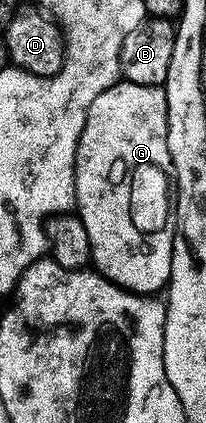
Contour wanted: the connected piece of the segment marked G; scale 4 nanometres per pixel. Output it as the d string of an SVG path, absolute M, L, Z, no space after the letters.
M120 81L105 89L105 93L89 105L85 117L85 129L81 129L81 137L77 141L77 153L75 154L75 207L79 219L85 225L85 233L89 233L89 245L91 246L91 263L94 270L103 275L109 281L113 281L119 287L127 291L134 291L137 295L155 295L162 292L171 281L171 262L173 261L173 245L177 234L175 221L175 196L171 192L171 154L169 153L170 139L167 137L167 92L163 87L153 85L137 85Z

